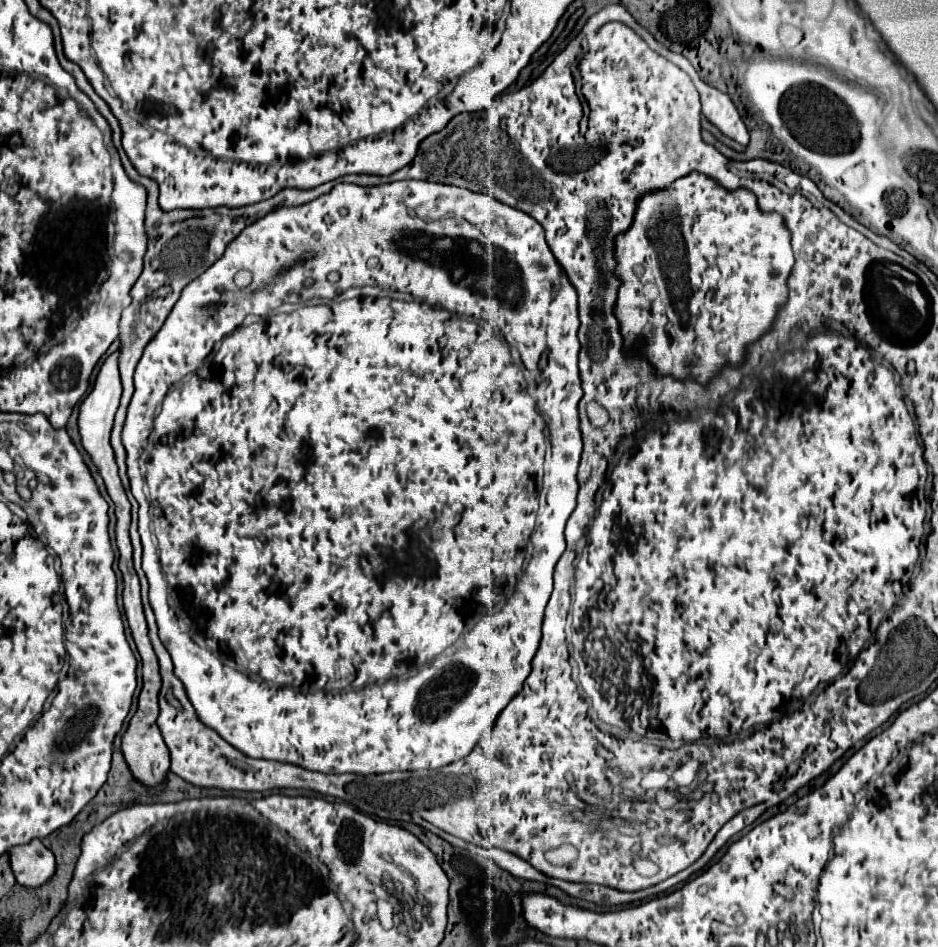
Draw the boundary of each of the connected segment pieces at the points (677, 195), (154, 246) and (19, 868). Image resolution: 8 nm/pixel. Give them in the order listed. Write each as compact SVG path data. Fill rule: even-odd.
M700 173L676 179L666 191L646 195L638 203L630 231L618 237L616 255L622 287L614 313L622 323L626 347L634 335L646 335L646 357L660 375L694 377L698 383L708 383L724 363L738 365L746 345L770 329L778 307L786 301L784 285L794 265L790 233L778 213L762 213L750 191L730 193Z
M210 209L206 211L206 219L180 219L172 223L162 223L162 227L146 227L148 235L148 251L144 255L144 271L134 283L130 295L132 303L122 311L120 319L120 375L122 387L134 387L132 375L138 359L146 343L158 333L166 317L170 315L174 303L180 297L180 291L186 287L184 281L194 281L202 275L226 249L226 233L210 231L214 221L210 221ZM166 287L182 287L182 289L166 289Z
M34 839L30 845L12 847L8 851L10 867L16 881L24 887L40 887L54 873L54 855L42 845L40 839Z

